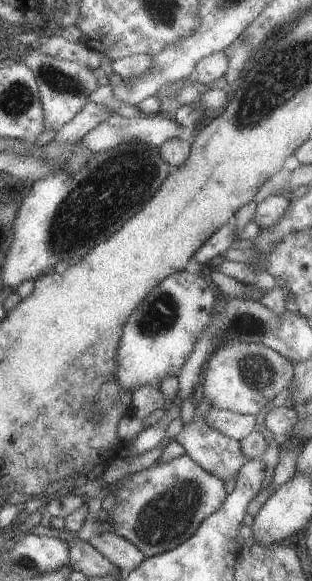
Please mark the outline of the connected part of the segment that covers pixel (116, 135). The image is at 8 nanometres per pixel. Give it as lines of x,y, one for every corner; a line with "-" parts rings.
119,114
109,116
97,124
87,136
81,138
79,146
89,148
91,152
107,150
115,144
139,140
153,146
167,144
169,140
181,140
183,126
177,124
169,114
151,114
151,116
133,116
123,118

